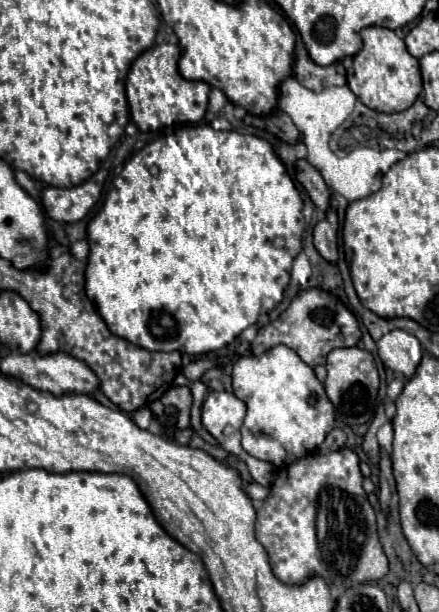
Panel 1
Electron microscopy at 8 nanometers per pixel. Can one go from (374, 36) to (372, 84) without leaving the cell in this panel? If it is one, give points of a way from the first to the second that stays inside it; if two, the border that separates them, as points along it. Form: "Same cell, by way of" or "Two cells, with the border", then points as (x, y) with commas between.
Same cell, by way of (368, 51), (373, 81)

